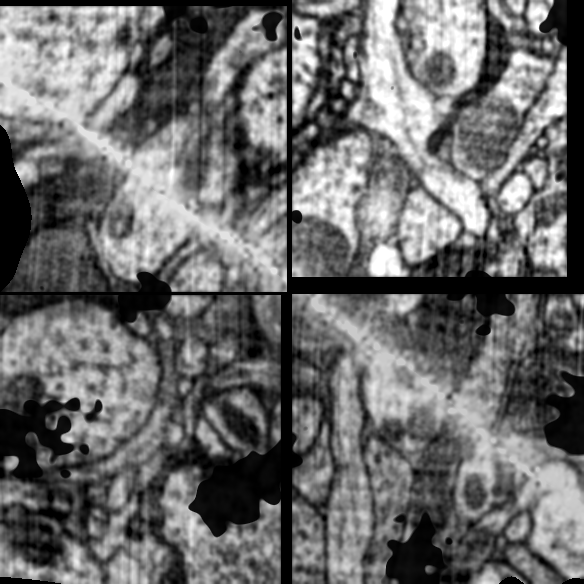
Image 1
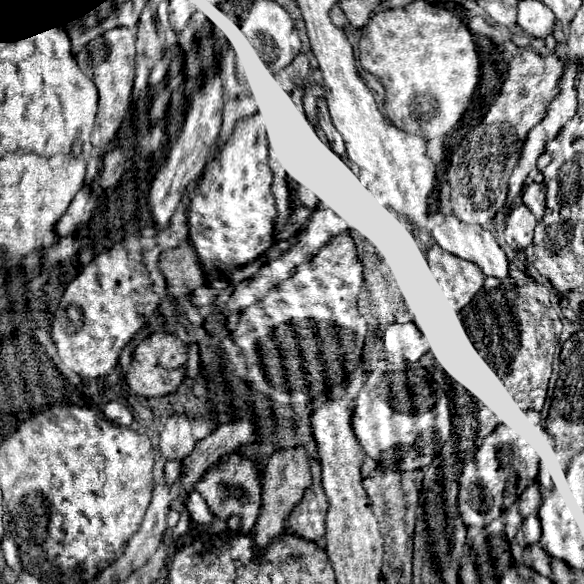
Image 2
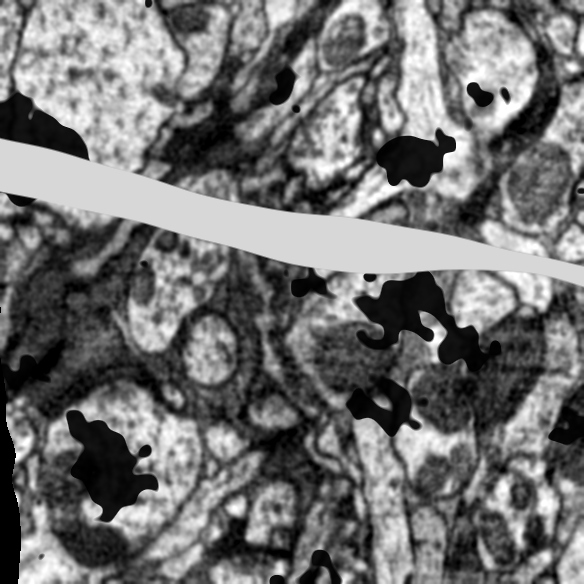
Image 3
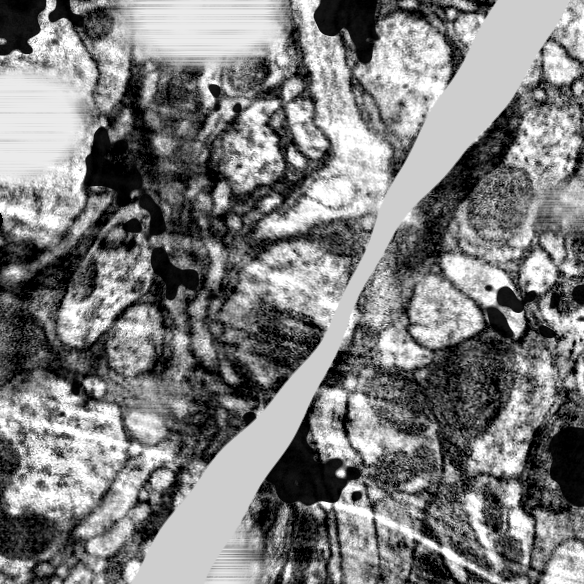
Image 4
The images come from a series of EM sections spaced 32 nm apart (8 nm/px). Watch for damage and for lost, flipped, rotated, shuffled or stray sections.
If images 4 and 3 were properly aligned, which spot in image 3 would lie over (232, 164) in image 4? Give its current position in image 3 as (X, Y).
(314, 151)

